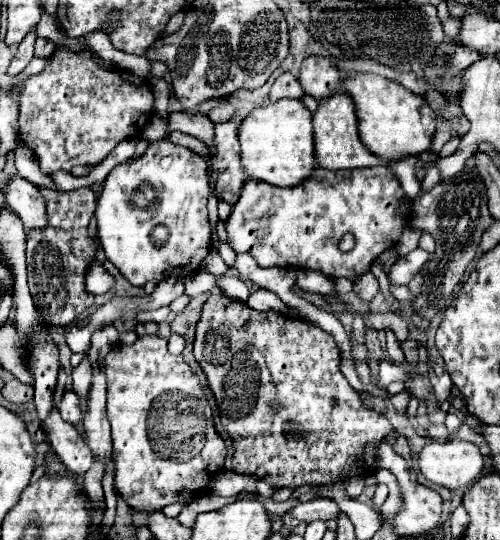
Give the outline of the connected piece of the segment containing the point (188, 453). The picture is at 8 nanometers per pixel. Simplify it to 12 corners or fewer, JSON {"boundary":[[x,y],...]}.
{"boundary":[[160,336],[104,360],[114,488],[134,510],[196,498],[226,444]]}

